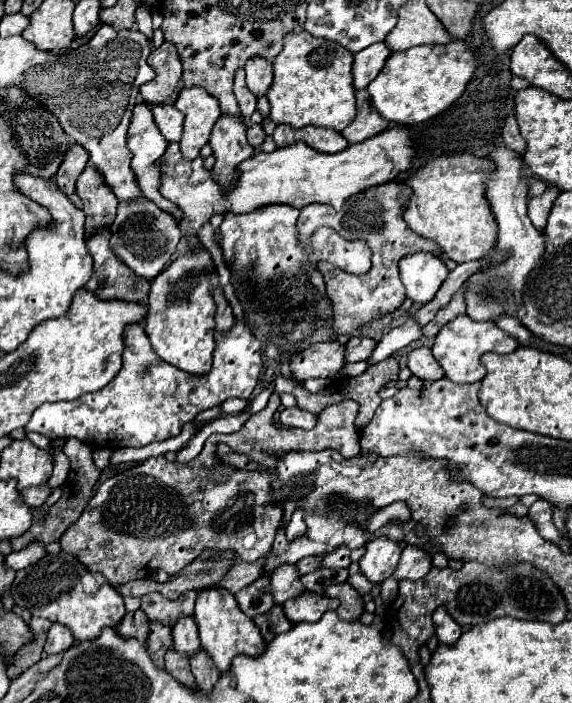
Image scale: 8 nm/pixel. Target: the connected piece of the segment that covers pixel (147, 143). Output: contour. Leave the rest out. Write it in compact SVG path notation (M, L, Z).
M135 104L133 116L131 116L131 124L129 124L129 132L127 132L127 146L129 146L129 150L133 152L131 168L133 168L133 172L135 172L137 180L139 180L139 188L141 188L143 196L149 198L149 200L153 200L161 210L173 214L175 220L179 220L179 218L181 218L179 208L177 208L173 202L165 200L165 198L159 194L159 190L157 190L157 188L159 188L159 166L157 166L157 160L163 156L163 152L165 152L165 148L167 148L167 140L159 134L159 128L155 126L153 114L151 114L151 110L149 110L147 104Z

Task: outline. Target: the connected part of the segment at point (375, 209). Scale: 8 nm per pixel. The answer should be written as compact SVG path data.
M387 182L387 184L379 184L373 186L369 190L363 190L351 198L347 198L347 202L343 204L343 208L339 212L335 212L333 206L327 204L311 204L301 208L299 220L297 220L297 230L299 230L299 242L305 244L307 240L311 240L313 232L321 226L329 226L335 228L343 238L347 240L367 240L371 252L373 252L373 266L367 274L347 274L345 270L339 270L337 266L331 266L327 262L319 262L317 268L325 278L325 286L327 286L327 296L331 298L331 302L335 304L335 322L333 328L337 334L351 334L357 326L393 312L395 308L401 306L401 302L405 300L405 290L399 278L399 268L397 262L409 254L409 252L417 252L417 250L425 250L425 252L433 252L433 254L441 254L441 248L433 242L427 240L419 234L415 234L403 220L403 212L407 206L407 200L411 196L411 190L405 188L399 182Z

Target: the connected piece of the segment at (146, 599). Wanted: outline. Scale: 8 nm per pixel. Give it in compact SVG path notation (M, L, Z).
M193 590L175 602L163 598L161 594L151 592L141 598L141 608L149 620L161 620L165 626L173 626L181 614L187 614L187 616L193 614L195 598L197 598L197 592Z

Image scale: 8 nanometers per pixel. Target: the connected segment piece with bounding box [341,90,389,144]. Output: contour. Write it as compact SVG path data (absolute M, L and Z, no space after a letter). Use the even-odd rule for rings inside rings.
M357 90L355 100L357 100L357 116L341 132L343 138L347 138L349 144L373 138L373 136L381 134L383 130L387 130L387 126L389 126L389 122L383 116L379 116L379 112L373 108L367 90Z

